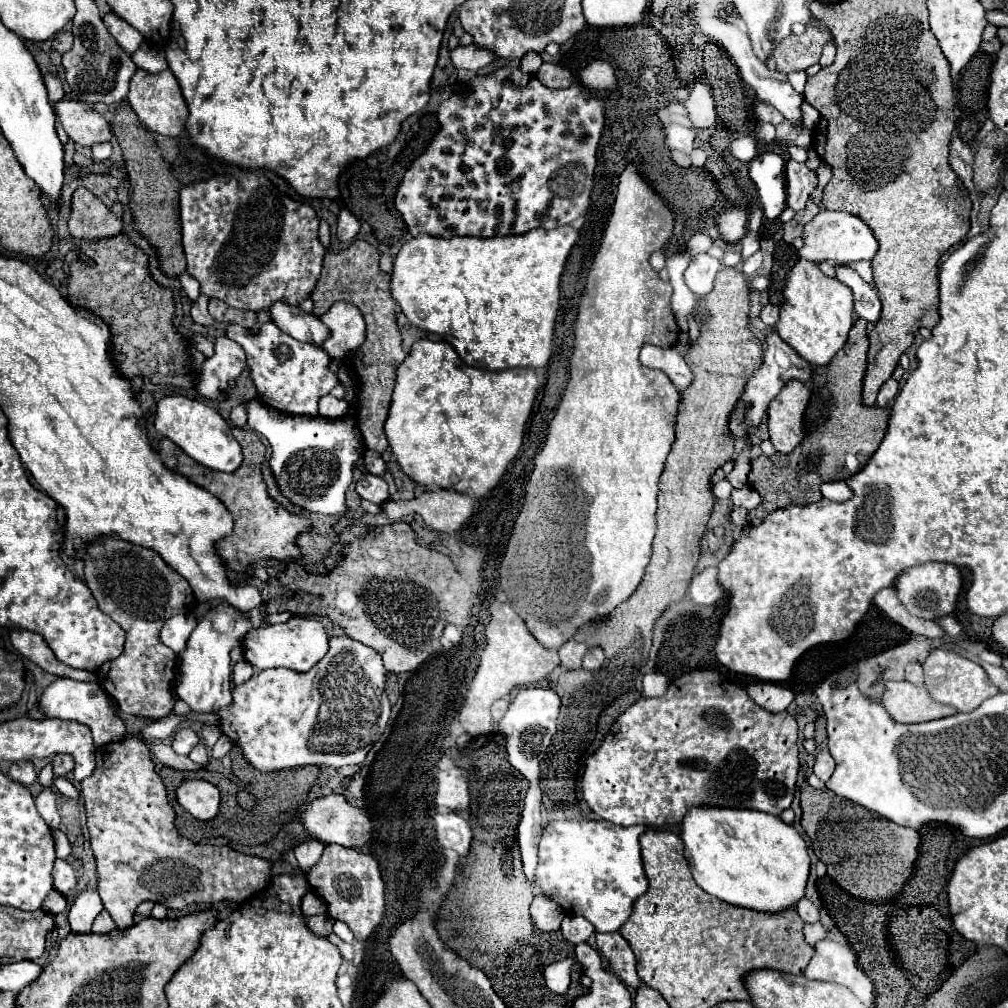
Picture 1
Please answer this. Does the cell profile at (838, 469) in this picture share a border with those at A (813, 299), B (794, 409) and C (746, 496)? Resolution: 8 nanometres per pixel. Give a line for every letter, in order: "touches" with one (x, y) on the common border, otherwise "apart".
A: touches (840, 349)
B: touches (803, 423)
C: touches (760, 496)

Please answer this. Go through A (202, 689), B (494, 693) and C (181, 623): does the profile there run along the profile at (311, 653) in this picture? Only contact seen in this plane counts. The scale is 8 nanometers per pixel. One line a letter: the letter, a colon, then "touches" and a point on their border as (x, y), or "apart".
A: touches (244, 636)
B: apart
C: apart

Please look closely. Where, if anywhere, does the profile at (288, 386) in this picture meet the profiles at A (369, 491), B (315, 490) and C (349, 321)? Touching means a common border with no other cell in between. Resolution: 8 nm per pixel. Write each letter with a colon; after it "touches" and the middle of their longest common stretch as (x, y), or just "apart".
A: apart
B: touches (283, 412)
C: touches (326, 352)

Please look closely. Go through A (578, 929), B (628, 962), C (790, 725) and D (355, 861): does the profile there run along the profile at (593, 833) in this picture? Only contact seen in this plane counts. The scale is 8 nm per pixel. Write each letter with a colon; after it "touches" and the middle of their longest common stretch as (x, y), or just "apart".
A: touches (584, 918)
B: touches (607, 932)
C: touches (617, 824)
D: apart

